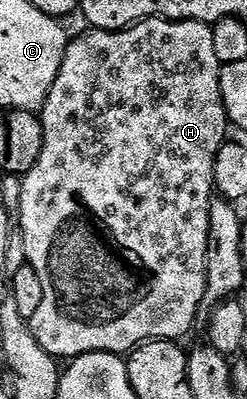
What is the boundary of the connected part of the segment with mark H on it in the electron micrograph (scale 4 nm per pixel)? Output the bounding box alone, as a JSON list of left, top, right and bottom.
[19,19,231,359]

